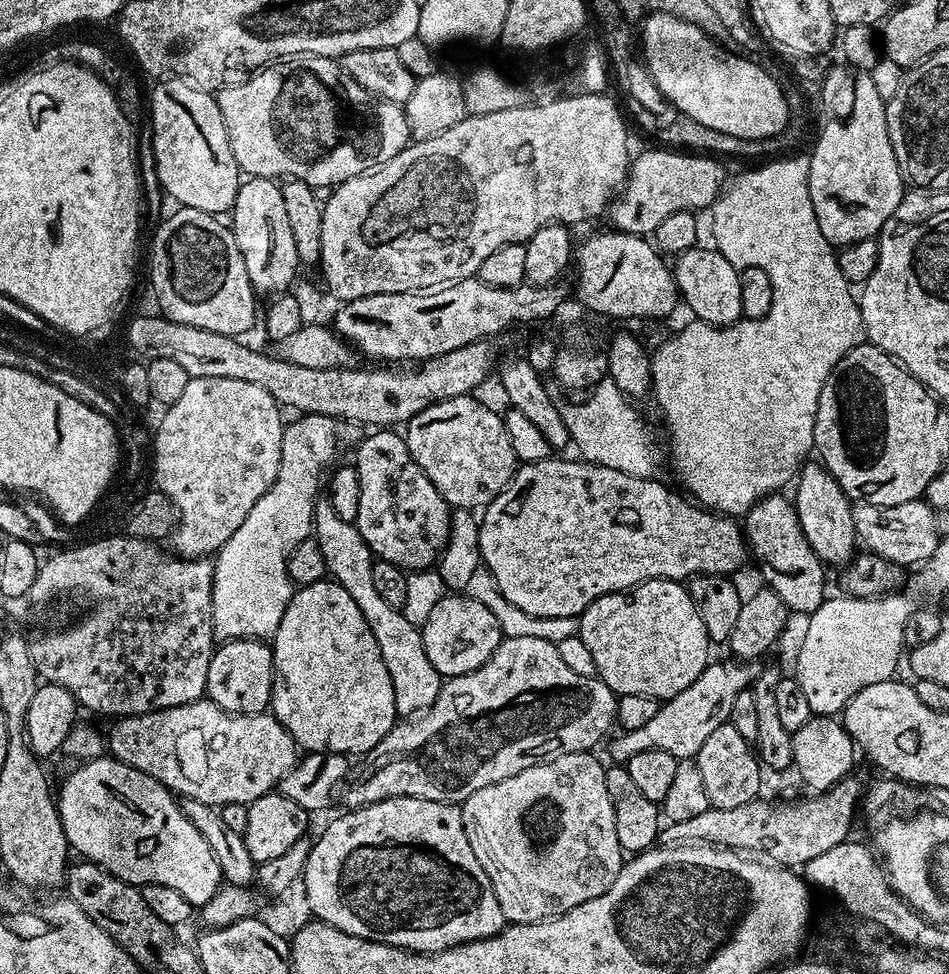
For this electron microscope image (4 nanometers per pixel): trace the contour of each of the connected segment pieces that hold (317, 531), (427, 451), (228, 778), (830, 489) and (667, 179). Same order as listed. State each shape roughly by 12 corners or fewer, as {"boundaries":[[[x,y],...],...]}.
{"boundaries":[[[317,499],[314,539],[354,598],[400,718],[430,707],[442,677],[423,631],[374,587],[370,546]],[[469,394],[406,425],[456,510],[487,508],[518,467],[504,416]],[[267,711],[122,716],[113,760],[177,797],[254,803],[296,765]],[[805,463],[794,507],[825,565],[858,548],[853,501],[823,463]],[[656,148],[631,161],[606,212],[647,237],[708,210],[726,184],[708,154]]]}

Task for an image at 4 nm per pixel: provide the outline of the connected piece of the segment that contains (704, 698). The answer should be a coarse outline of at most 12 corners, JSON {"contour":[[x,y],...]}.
{"contour":[[709,662],[651,722],[608,748],[627,762],[642,750],[696,757],[759,663]]}

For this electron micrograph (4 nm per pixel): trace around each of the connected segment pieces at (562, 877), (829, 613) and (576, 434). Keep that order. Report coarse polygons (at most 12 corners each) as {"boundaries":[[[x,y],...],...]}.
{"boundaries":[[[591,751],[459,805],[505,921],[610,890],[626,856]],[[907,588],[839,594],[807,617],[794,678],[813,714],[897,675]],[[607,378],[560,408],[589,464],[655,477],[660,452]]]}

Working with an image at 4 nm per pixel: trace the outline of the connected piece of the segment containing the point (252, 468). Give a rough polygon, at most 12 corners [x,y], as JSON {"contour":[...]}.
{"contour":[[198,378],[150,444],[178,517],[175,555],[208,558],[282,462],[281,405]]}

